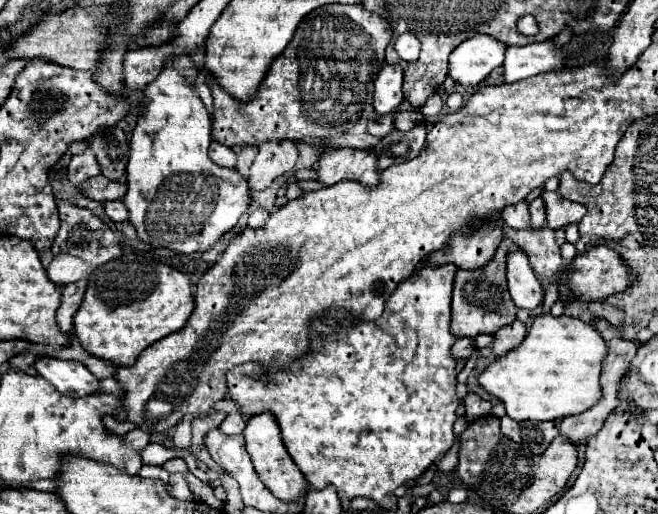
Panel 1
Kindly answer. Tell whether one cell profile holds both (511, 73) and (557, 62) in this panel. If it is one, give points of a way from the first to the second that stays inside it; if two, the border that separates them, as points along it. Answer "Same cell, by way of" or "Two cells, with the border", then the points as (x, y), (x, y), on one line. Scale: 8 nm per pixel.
Same cell, by way of (531, 66)

